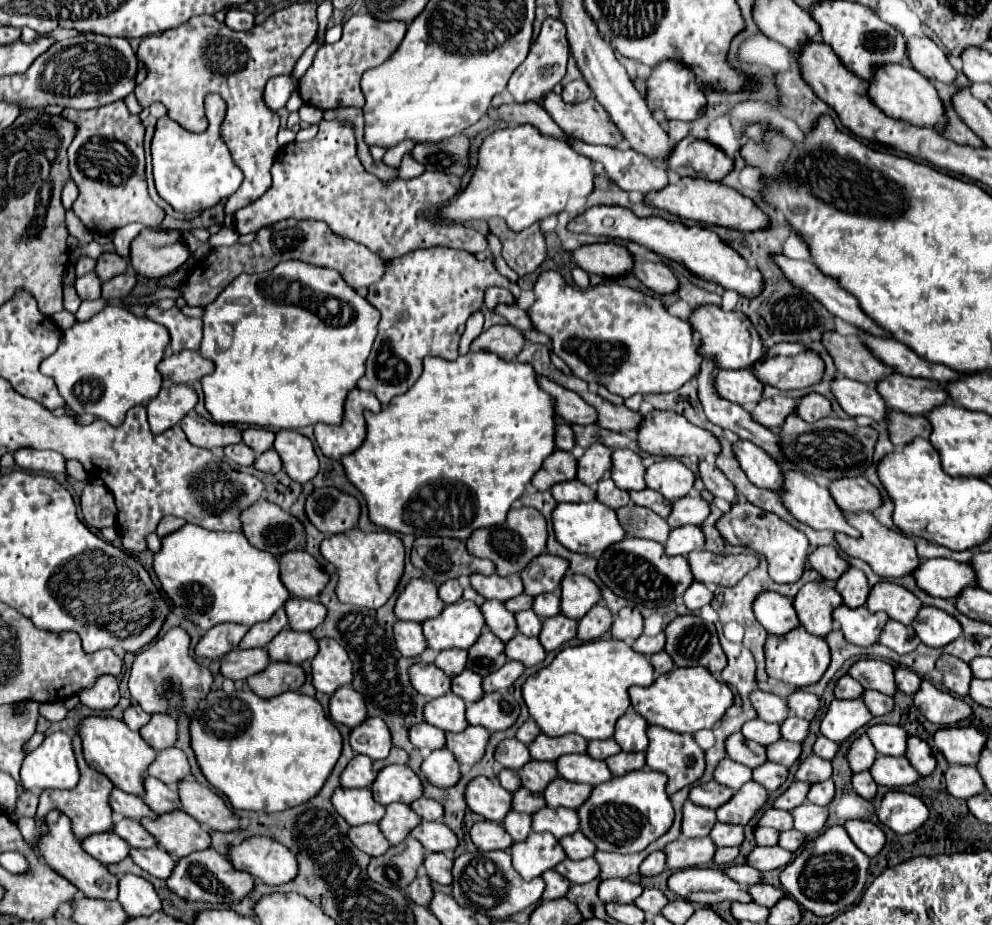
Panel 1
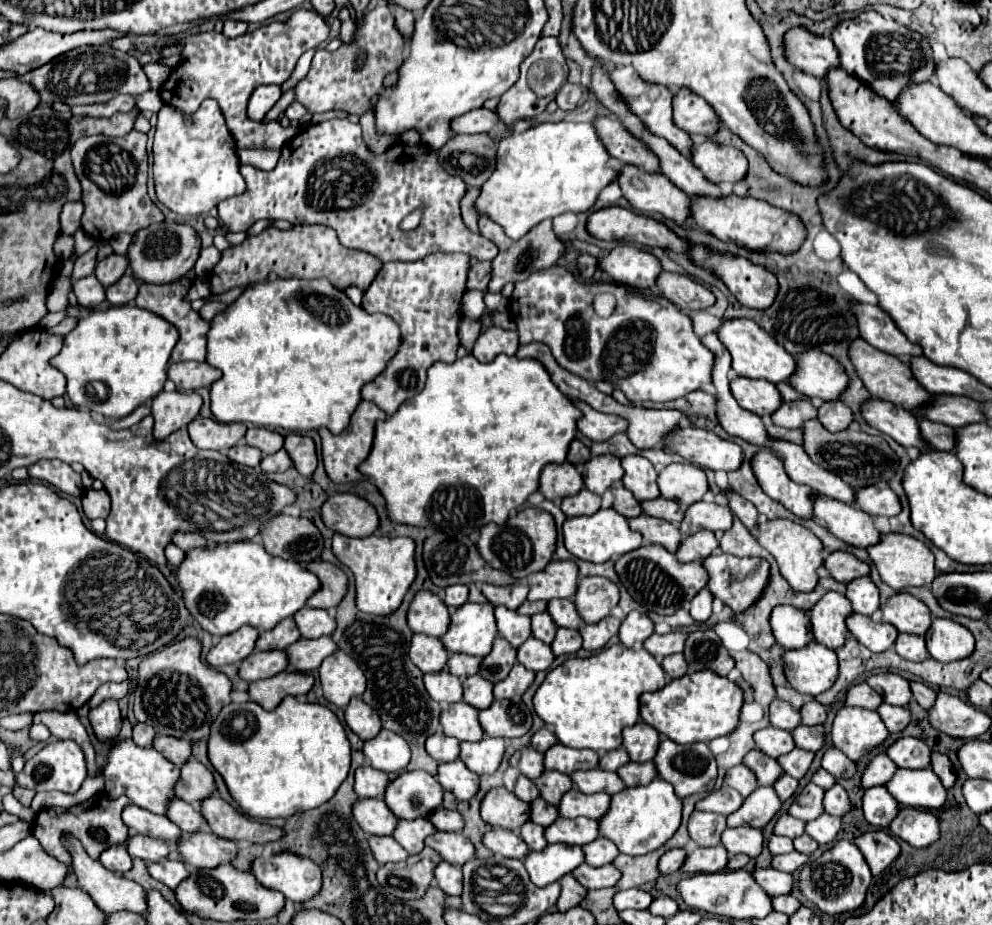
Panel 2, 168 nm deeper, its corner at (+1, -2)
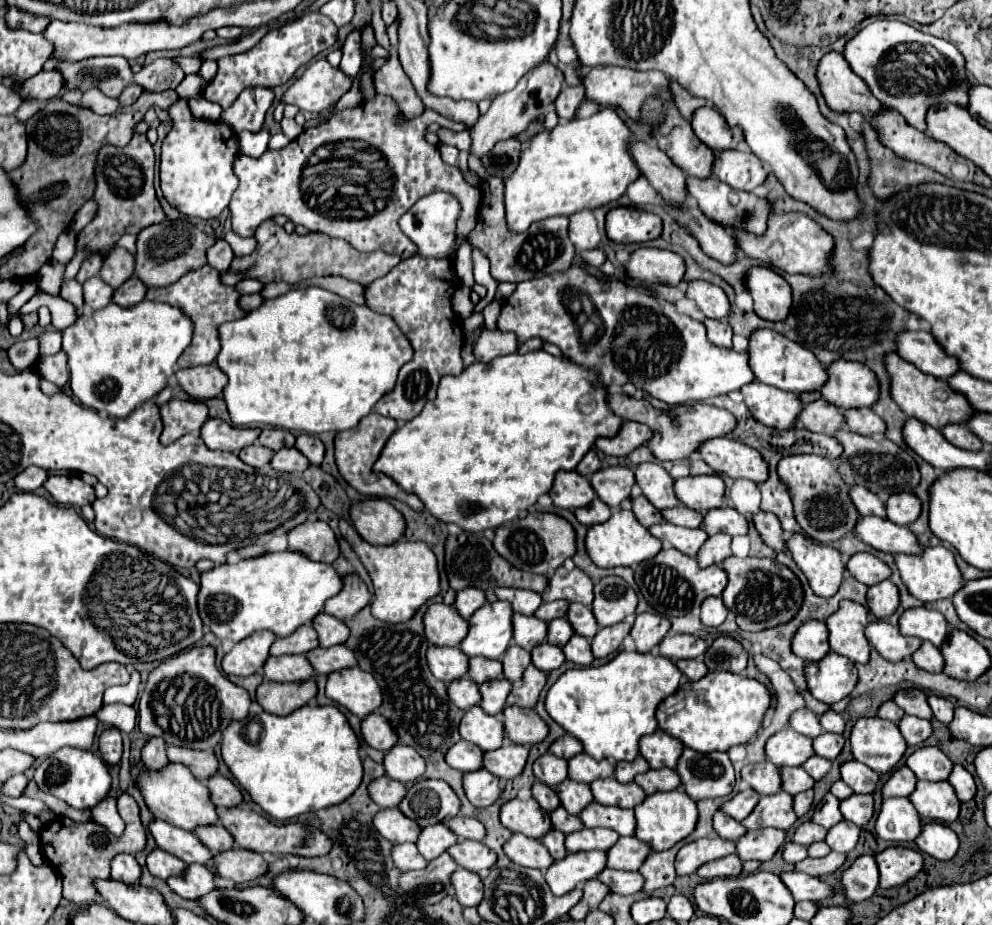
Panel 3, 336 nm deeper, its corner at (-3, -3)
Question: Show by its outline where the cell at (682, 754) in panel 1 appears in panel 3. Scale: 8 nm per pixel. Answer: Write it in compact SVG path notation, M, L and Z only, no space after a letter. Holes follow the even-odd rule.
M684 747L678 767L678 775L682 777L684 791L694 799L706 797L726 797L734 789L736 773L728 759L728 753L698 753Z

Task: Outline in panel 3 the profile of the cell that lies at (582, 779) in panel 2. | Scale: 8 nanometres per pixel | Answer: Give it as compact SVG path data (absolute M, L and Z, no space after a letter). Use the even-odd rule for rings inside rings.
M614 777L592 781L590 789L594 793L596 803L600 805L616 805L622 809L634 809L646 799L646 793L636 783L620 783Z

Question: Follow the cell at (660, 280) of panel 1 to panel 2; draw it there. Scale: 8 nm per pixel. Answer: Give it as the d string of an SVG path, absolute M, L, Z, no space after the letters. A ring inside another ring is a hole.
M664 270L656 278L656 286L662 290L662 296L680 306L682 312L702 310L714 304L714 294L706 286L684 274Z

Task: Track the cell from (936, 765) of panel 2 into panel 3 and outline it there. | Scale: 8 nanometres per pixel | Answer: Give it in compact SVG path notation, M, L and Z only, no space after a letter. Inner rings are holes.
M954 765L954 771L950 775L950 785L956 789L956 795L962 803L974 799L976 795L976 781L970 771L966 771L962 765Z

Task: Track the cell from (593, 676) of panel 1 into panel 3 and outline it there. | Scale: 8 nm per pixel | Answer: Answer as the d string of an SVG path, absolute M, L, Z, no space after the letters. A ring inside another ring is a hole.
M620 651L612 661L602 667L578 667L566 671L548 691L546 697L546 711L550 717L564 727L570 735L582 741L584 751L594 759L608 759L608 761L630 761L638 757L638 741L642 735L650 735L658 729L656 721L656 707L672 695L680 687L682 671L676 663L662 655L652 653L638 653L638 651Z

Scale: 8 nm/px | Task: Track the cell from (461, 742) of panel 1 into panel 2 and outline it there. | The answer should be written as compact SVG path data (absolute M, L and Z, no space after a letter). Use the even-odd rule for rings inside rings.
M484 736L480 742L460 742L460 760L476 774L496 772L506 748L504 738Z

